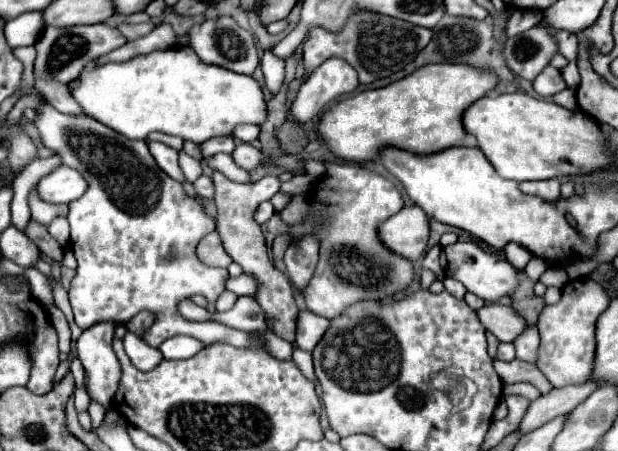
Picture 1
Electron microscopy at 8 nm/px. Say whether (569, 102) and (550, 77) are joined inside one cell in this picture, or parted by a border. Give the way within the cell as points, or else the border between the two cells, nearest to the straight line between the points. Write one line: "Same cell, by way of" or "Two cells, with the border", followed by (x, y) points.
Two cells, with the border (551, 100), (552, 97), (555, 96), (555, 94), (562, 92), (563, 90), (565, 90), (565, 88), (568, 87)

